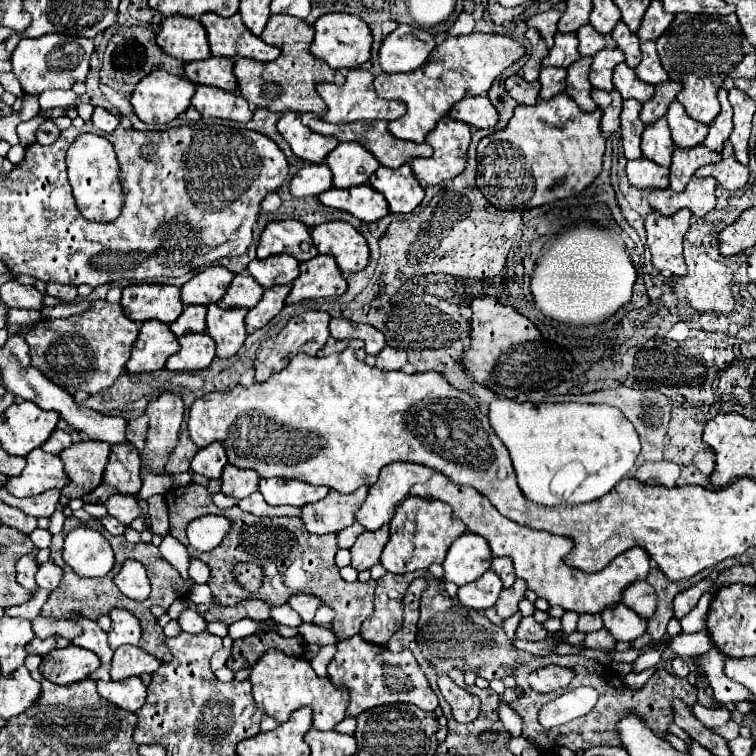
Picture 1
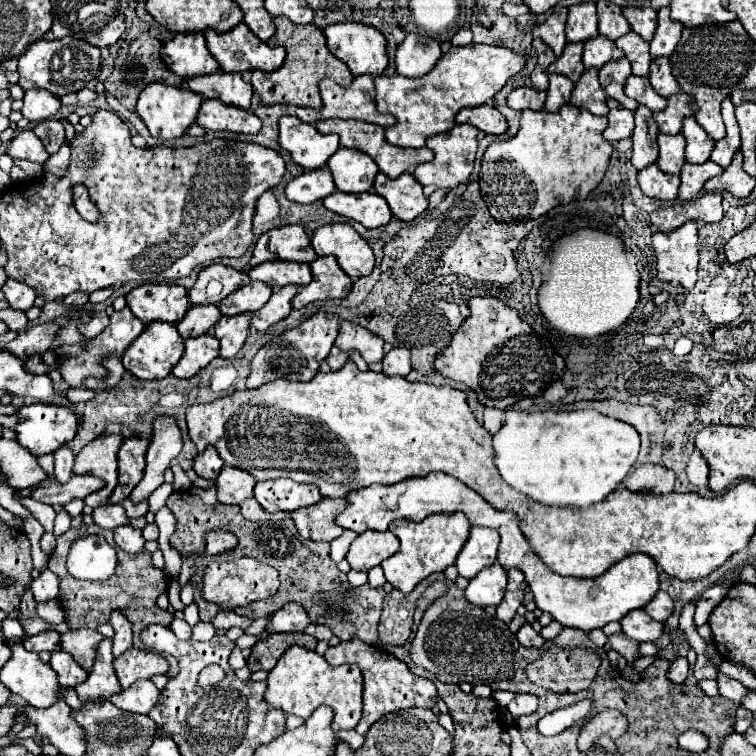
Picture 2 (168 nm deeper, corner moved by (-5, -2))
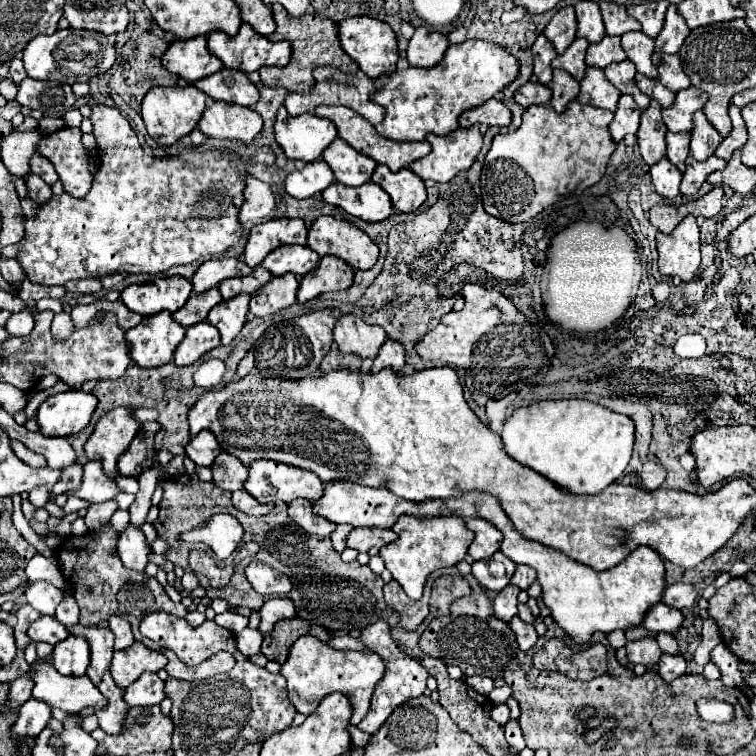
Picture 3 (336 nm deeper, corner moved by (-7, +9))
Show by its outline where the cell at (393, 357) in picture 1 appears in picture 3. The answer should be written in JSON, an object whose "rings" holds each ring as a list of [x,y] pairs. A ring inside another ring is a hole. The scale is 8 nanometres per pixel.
{"rings":[[[387,340],[387,342],[381,346],[377,358],[373,360],[371,372],[377,374],[377,372],[383,370],[383,368],[391,368],[391,370],[397,374],[397,372],[401,372],[403,364],[405,364],[405,348],[403,348],[399,342],[395,342],[395,340]]]}

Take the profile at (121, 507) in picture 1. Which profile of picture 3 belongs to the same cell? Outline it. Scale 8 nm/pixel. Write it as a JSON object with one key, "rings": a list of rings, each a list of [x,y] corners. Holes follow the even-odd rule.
{"rings":[[[113,500],[103,502],[103,504],[91,504],[91,506],[87,508],[87,514],[85,514],[87,530],[89,530],[89,532],[97,532],[103,524],[109,522],[109,518],[113,516],[115,510],[117,510],[117,504],[115,504]]]}

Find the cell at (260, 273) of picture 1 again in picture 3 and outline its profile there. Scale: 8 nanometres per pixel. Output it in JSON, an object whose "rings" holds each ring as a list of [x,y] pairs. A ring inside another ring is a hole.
{"rings":[[[281,246],[273,250],[261,266],[267,268],[273,276],[283,276],[287,272],[305,276],[319,264],[319,254],[307,246]]]}

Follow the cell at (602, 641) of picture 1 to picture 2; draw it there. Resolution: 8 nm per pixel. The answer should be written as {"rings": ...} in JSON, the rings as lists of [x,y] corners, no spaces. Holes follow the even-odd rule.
{"rings":[[[615,633],[615,635],[609,635],[609,643],[611,643],[611,647],[617,651],[617,653],[621,653],[629,663],[633,663],[637,657],[639,657],[639,653],[637,653],[637,641],[633,641],[633,639],[629,639],[627,635],[623,635],[623,633]]]}

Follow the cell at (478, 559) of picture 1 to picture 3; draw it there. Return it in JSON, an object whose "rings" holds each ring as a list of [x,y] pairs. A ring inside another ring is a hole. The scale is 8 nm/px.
{"rings":[[[471,518],[465,520],[465,526],[475,534],[475,540],[469,546],[469,554],[473,556],[473,560],[491,558],[499,550],[503,536],[493,524],[487,524],[487,520]]]}

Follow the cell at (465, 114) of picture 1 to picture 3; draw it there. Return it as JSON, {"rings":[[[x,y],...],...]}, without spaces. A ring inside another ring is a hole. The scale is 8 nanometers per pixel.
{"rings":[[[487,100],[485,104],[463,112],[459,118],[461,128],[469,128],[473,124],[487,124],[487,126],[509,126],[511,124],[511,112],[505,108],[501,100]]]}

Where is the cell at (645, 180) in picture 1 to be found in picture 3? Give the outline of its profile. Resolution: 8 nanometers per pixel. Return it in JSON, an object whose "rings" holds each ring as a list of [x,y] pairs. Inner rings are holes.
{"rings":[[[659,160],[655,166],[651,166],[651,178],[655,192],[663,198],[675,198],[679,194],[679,182],[681,182],[681,172],[667,160]]]}

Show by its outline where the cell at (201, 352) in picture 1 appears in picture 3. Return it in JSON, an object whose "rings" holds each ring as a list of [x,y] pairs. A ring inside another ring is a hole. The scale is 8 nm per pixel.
{"rings":[[[199,322],[187,328],[185,338],[181,340],[181,344],[175,350],[173,362],[177,366],[187,366],[197,362],[205,352],[217,348],[221,344],[221,336],[219,330],[215,326],[211,326],[209,322]]]}

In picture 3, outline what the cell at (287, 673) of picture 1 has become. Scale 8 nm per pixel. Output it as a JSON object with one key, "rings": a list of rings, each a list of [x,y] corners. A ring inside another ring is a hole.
{"rings":[[[301,636],[291,648],[287,662],[281,668],[281,674],[287,680],[287,692],[291,704],[297,708],[297,712],[309,716],[317,710],[319,702],[333,692],[345,694],[353,704],[353,718],[351,724],[359,724],[369,706],[371,706],[371,694],[377,686],[377,682],[383,678],[385,662],[375,652],[351,652],[351,650],[335,650],[329,644],[321,642],[313,636]]]}

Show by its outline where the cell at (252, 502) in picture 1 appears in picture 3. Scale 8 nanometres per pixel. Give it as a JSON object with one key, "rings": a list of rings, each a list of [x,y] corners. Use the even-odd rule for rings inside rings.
{"rings":[[[237,490],[237,492],[233,492],[231,502],[233,502],[233,506],[239,508],[241,512],[245,512],[245,514],[253,514],[253,516],[267,514],[269,508],[271,508],[271,506],[263,506],[263,504],[259,504],[247,490]]]}

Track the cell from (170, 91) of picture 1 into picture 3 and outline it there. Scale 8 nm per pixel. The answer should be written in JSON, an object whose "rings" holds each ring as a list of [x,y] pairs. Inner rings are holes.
{"rings":[[[185,86],[185,88],[153,88],[147,92],[141,104],[141,118],[145,122],[147,134],[161,146],[171,146],[183,136],[187,136],[199,122],[203,110],[205,110],[205,100],[207,96],[195,88],[195,86]]]}

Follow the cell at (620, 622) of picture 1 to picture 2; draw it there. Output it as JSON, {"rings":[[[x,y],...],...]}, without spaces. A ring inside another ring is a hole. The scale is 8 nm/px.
{"rings":[[[633,609],[621,619],[623,633],[635,641],[655,641],[663,633],[663,623],[649,619],[643,609]]]}

